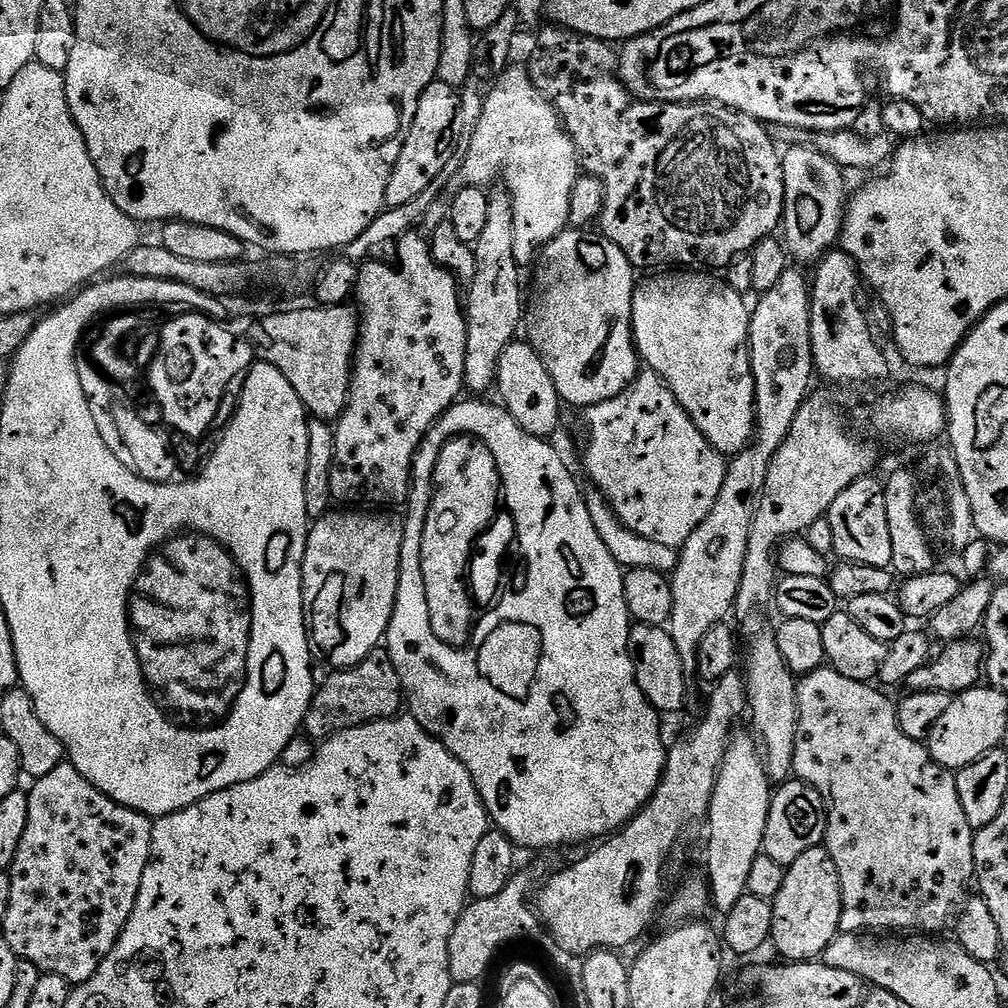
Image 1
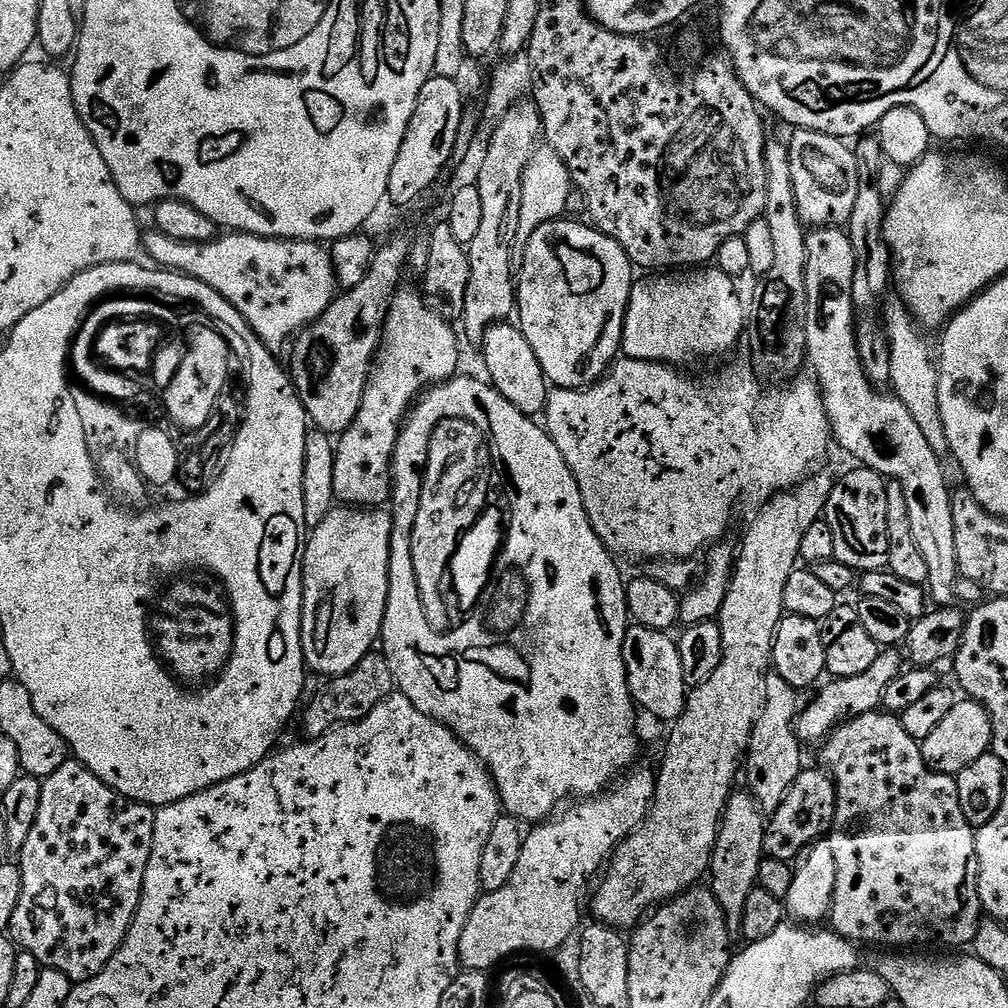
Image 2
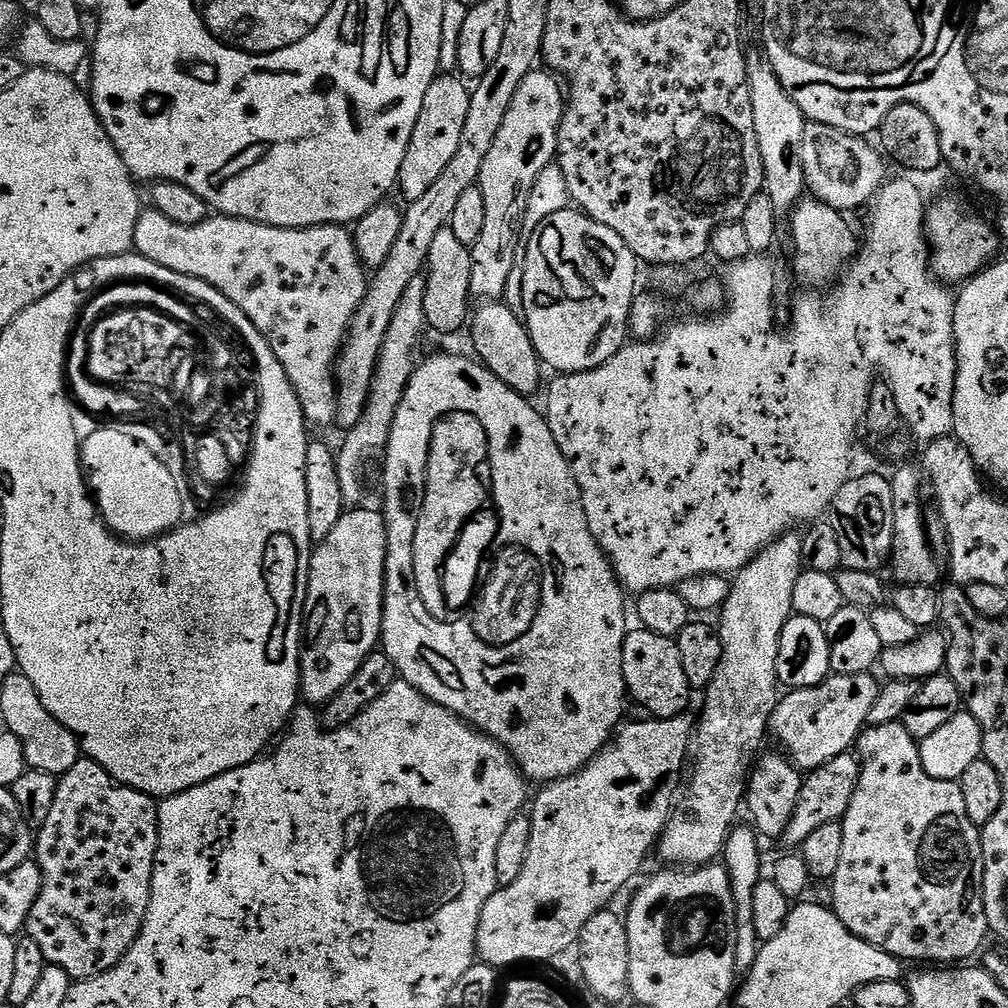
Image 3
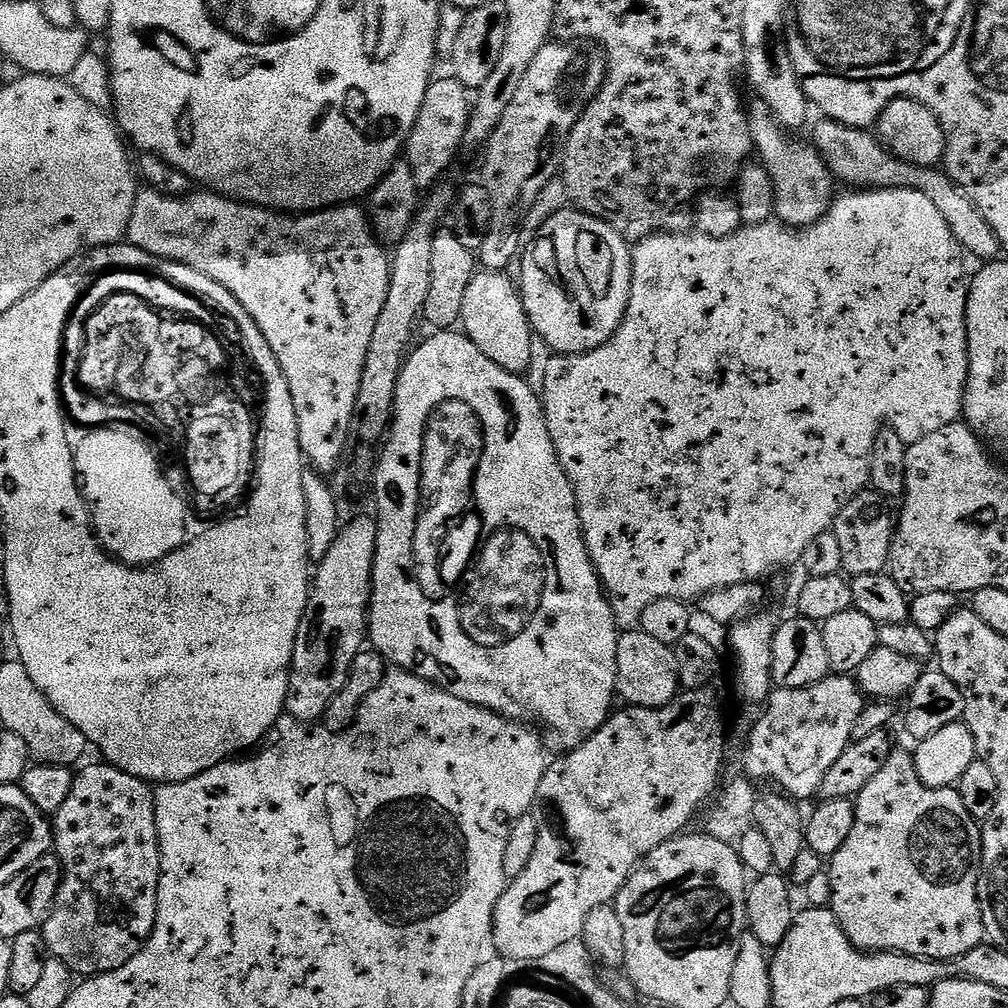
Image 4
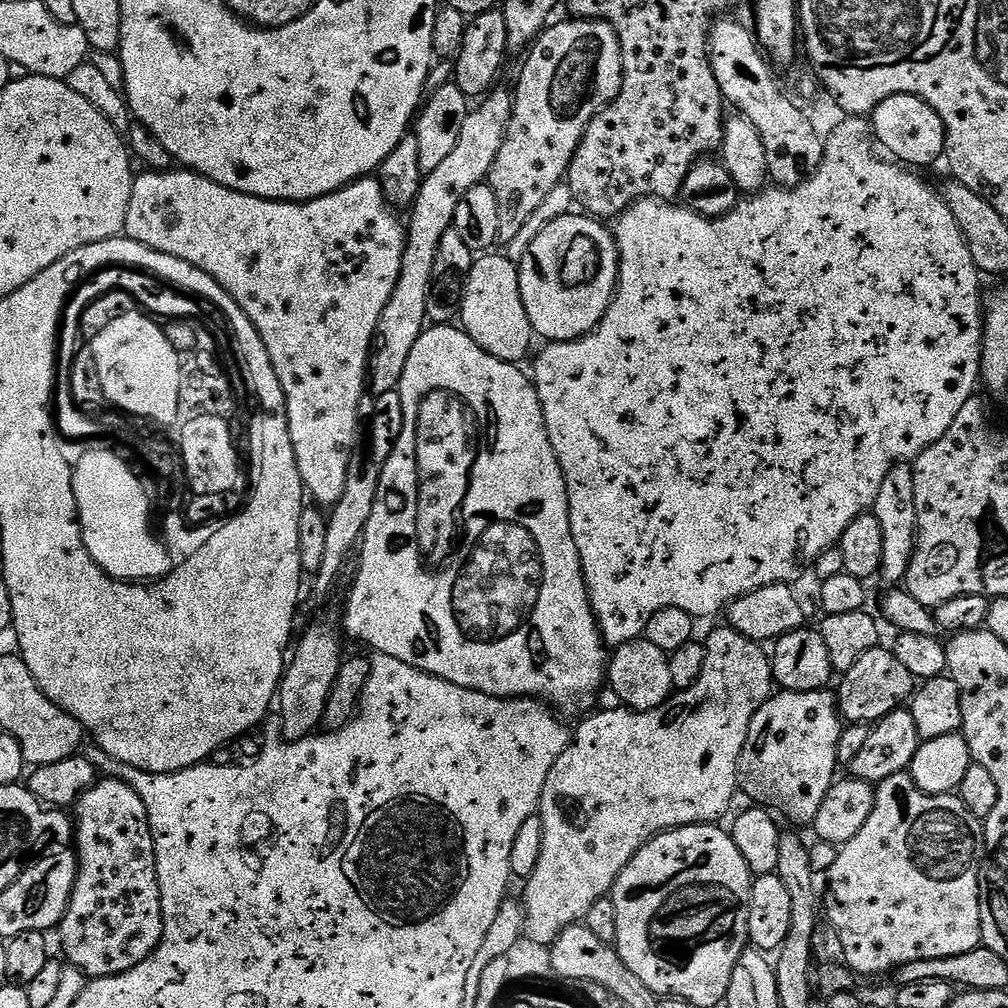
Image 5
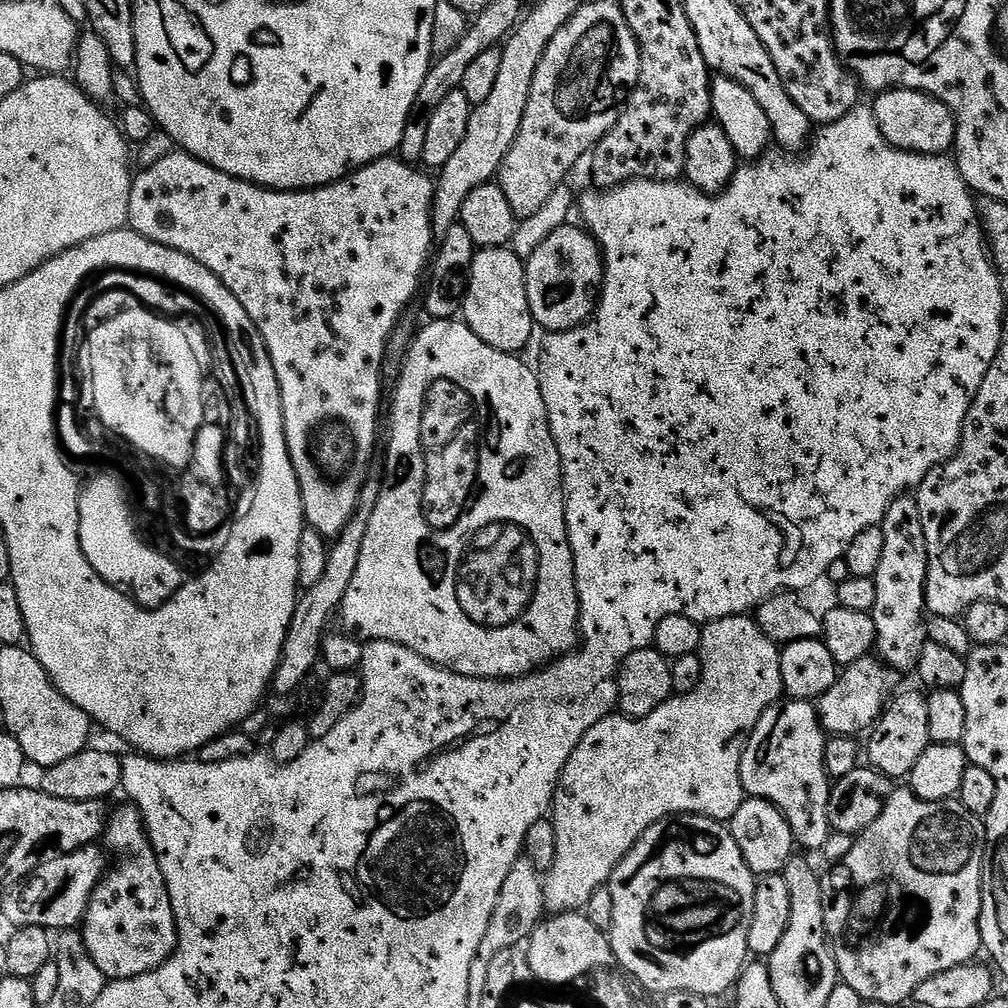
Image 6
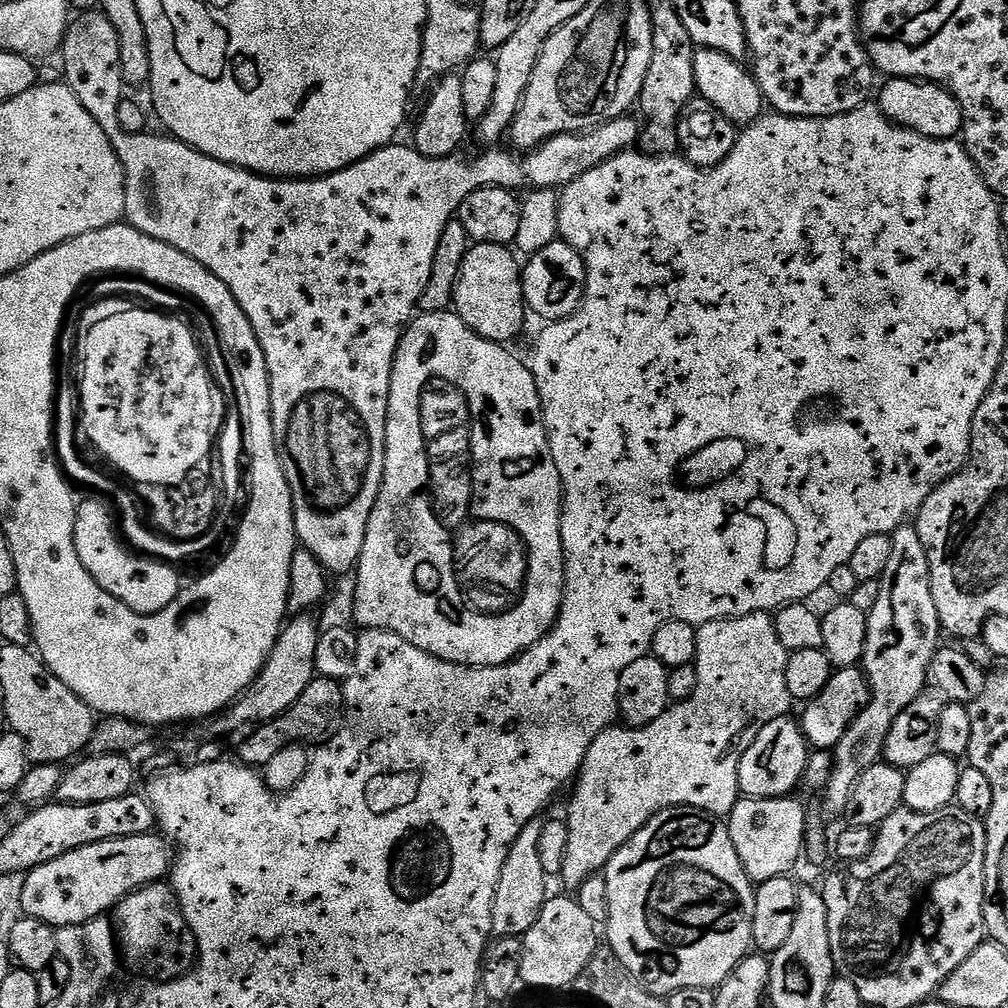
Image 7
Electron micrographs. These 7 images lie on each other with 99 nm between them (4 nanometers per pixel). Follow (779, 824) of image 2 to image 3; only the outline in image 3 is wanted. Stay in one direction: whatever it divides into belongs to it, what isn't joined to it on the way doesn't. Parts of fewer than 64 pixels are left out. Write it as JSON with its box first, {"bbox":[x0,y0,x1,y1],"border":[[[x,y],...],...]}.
{"bbox":[782,751,860,849],"border":[[[846,751],[838,754],[838,758],[830,758],[830,762],[811,769],[804,776],[804,785],[798,794],[798,802],[790,818],[790,826],[786,826],[782,837],[785,849],[799,849],[806,842],[806,838],[810,838],[814,830],[818,830],[818,826],[843,821],[846,810],[850,806],[850,798],[854,798],[854,790],[858,786],[860,762],[859,755]]]}

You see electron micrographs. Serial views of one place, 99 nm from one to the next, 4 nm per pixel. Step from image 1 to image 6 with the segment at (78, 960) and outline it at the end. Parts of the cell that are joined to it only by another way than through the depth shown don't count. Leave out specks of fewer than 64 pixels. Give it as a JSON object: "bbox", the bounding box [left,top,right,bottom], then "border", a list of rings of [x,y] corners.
{"bbox":[82,802,176,982],"border":[[[124,802],[117,812],[113,811],[109,815],[106,825],[107,840],[109,844],[107,847],[109,849],[112,847],[118,855],[124,856],[124,861],[117,868],[115,865],[94,890],[88,903],[88,910],[84,915],[82,935],[88,953],[98,965],[98,970],[102,970],[105,981],[111,982],[138,978],[166,963],[176,951],[176,919],[168,887],[162,878],[160,858],[152,848],[148,832],[144,829],[144,819],[135,804]]]}

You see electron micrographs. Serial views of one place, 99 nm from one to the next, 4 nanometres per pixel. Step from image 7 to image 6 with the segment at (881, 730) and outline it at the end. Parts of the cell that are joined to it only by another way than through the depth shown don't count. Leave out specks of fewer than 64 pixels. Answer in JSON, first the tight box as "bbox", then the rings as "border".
{"bbox":[871,494,929,670],"border":[[[905,494],[894,498],[879,527],[882,530],[882,562],[878,562],[874,577],[878,598],[874,598],[871,610],[876,631],[875,651],[879,659],[893,669],[912,670],[920,661],[922,646],[929,639],[924,602],[928,547],[915,495]]]}

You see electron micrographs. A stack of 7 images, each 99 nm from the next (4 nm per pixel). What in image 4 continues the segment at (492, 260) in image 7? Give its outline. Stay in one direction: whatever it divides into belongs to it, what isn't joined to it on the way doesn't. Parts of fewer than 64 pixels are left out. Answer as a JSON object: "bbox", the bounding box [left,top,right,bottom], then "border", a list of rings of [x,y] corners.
{"bbox":[460,271,534,374],"border":[[[477,271],[470,286],[466,286],[466,298],[462,302],[460,319],[463,335],[469,336],[474,346],[478,346],[478,350],[482,350],[486,358],[490,358],[490,362],[498,362],[502,370],[517,374],[527,373],[527,368],[532,364],[534,333],[517,281],[513,277],[511,280],[504,272]]]}

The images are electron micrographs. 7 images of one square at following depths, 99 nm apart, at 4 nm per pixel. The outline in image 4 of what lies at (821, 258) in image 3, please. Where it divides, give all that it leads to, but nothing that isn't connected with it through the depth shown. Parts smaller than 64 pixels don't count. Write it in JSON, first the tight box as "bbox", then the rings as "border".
{"bbox":[748,106,834,228],"border":[[[756,106],[748,112],[748,125],[759,163],[768,169],[774,182],[776,195],[775,219],[789,228],[809,228],[828,213],[834,199],[832,184],[834,177],[826,162],[811,143],[791,140],[789,133],[776,123],[771,112],[763,106]]]}

